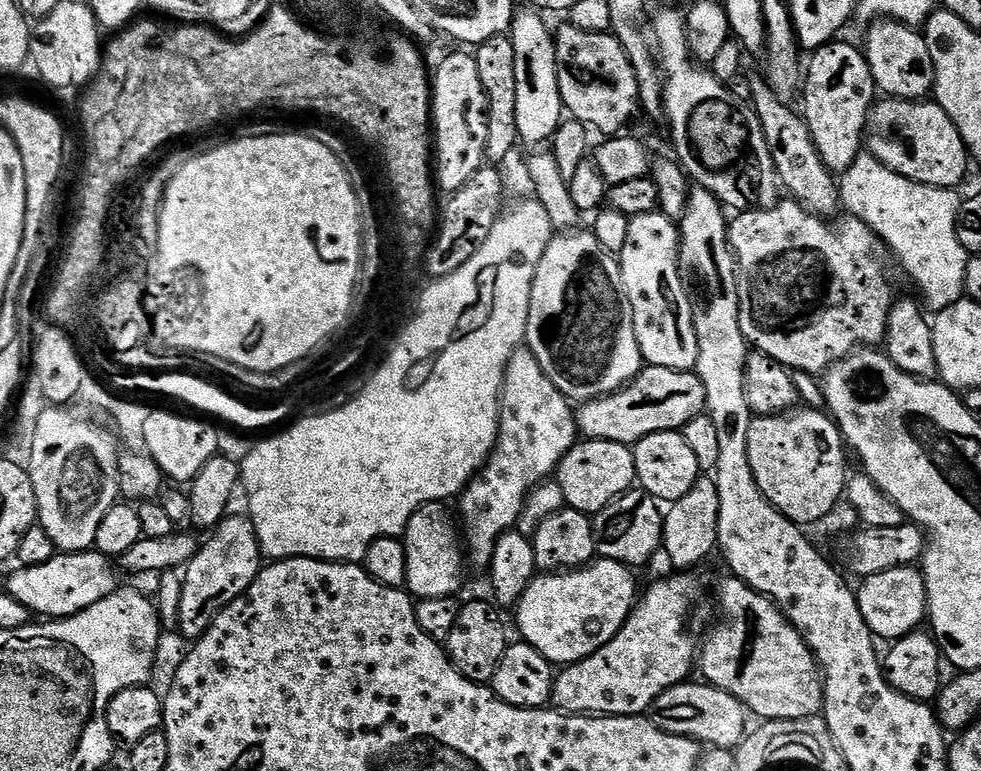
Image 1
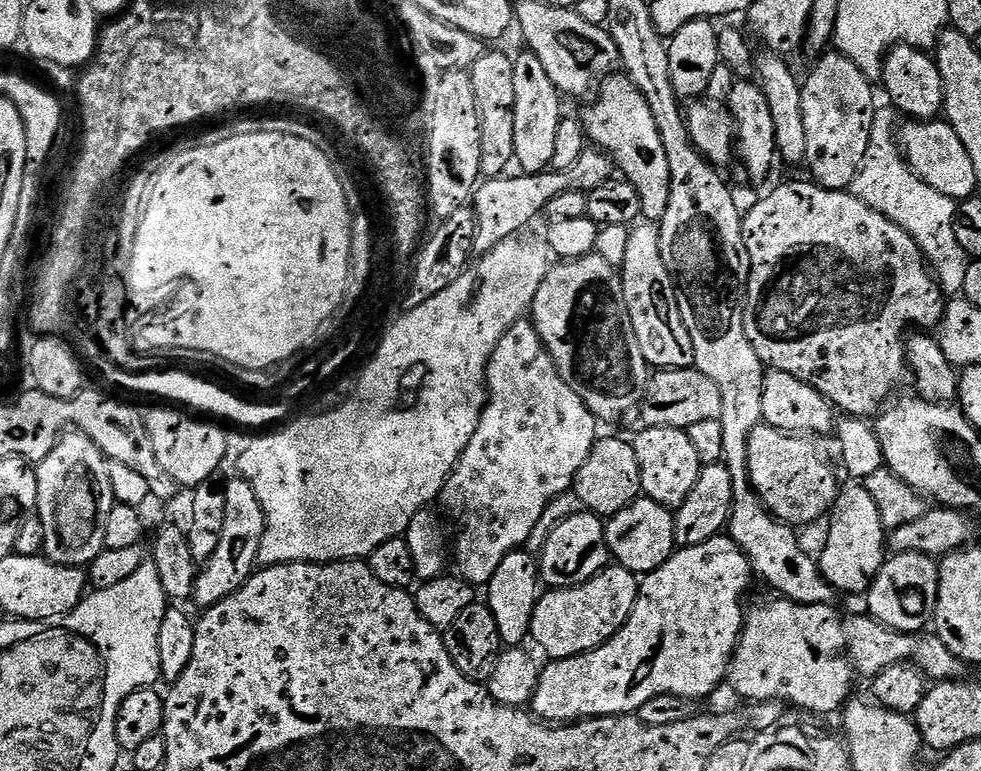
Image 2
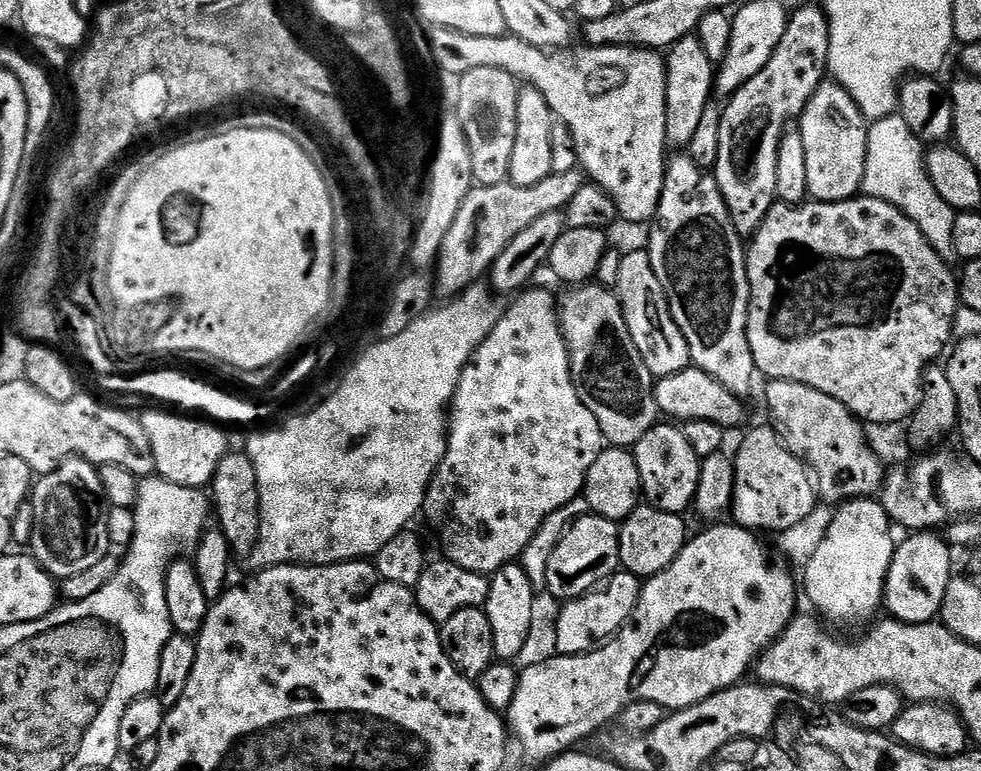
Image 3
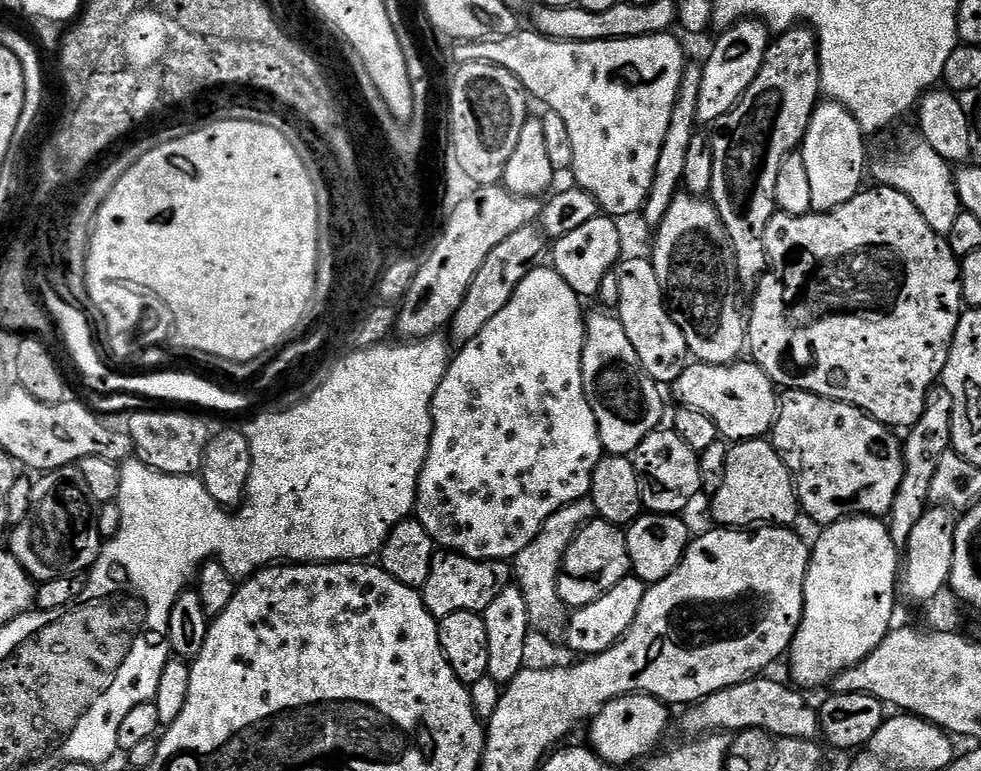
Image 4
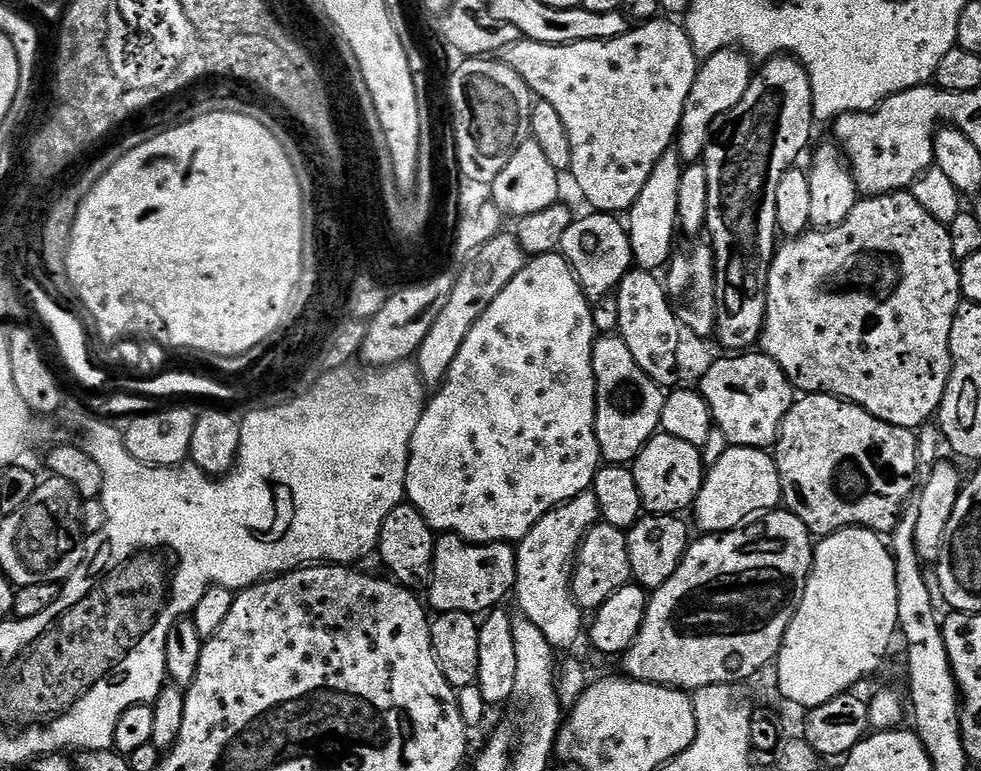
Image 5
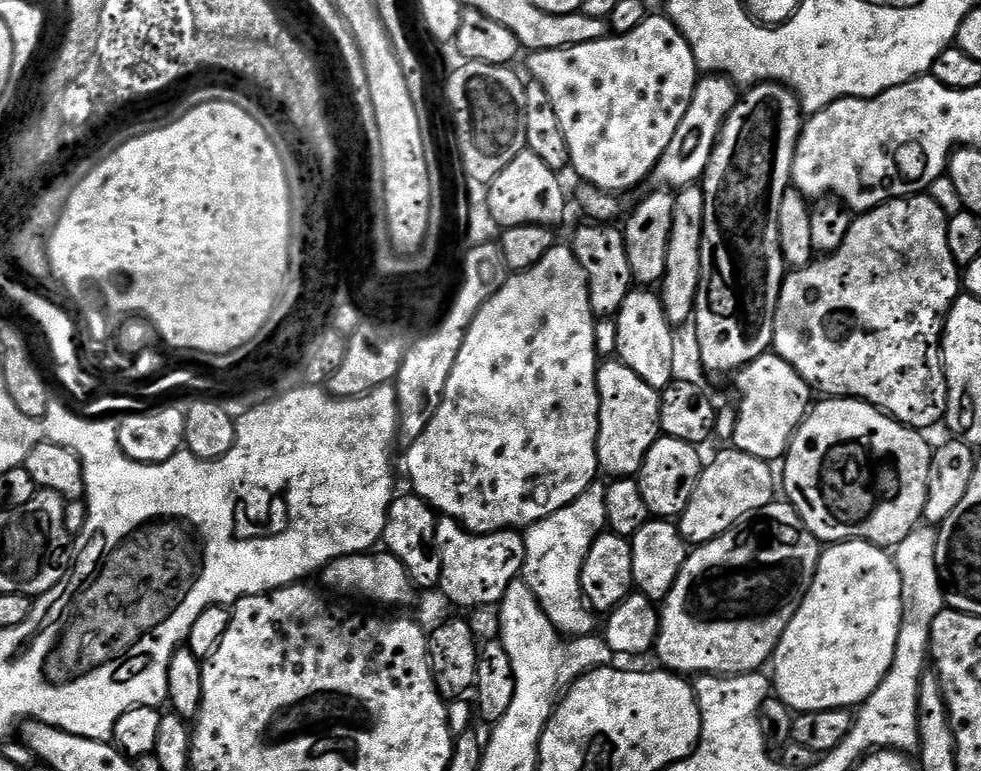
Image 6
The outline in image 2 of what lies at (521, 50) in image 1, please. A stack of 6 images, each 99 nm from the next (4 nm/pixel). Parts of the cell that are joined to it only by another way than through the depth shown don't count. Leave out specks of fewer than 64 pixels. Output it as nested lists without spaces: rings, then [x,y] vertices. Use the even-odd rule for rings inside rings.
[[[527,50],[521,51],[522,54],[518,55],[514,60],[514,154],[516,155],[515,163],[520,164],[519,171],[521,173],[527,174],[529,172],[546,172],[552,167],[552,159],[554,158],[554,145],[556,140],[556,135],[558,135],[558,126],[562,119],[562,113],[560,113],[560,100],[562,101],[561,93],[557,92],[554,82],[550,82],[550,74],[546,74],[546,70],[542,66],[542,62],[538,62],[538,58],[533,52]]]

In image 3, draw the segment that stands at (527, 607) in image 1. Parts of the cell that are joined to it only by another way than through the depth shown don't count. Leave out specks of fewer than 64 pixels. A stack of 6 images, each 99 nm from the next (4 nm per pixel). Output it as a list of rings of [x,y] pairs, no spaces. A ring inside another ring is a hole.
[[[621,570],[606,581],[603,590],[593,590],[576,600],[567,601],[560,612],[559,651],[564,654],[591,652],[594,646],[615,637],[617,631],[624,627],[625,620],[632,617],[632,609],[638,602],[641,587],[641,581],[634,578],[632,573]]]

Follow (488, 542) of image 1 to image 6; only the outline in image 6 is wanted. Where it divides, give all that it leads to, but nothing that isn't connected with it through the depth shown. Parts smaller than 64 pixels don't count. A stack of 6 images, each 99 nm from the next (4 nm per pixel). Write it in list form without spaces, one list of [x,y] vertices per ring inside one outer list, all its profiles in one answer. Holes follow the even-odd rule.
[[[560,247],[551,248],[537,264],[530,266],[525,272],[509,275],[502,290],[498,290],[498,294],[489,298],[482,306],[482,310],[478,310],[474,322],[470,322],[470,330],[466,330],[462,350],[458,350],[458,358],[454,358],[454,370],[450,370],[450,378],[446,378],[444,397],[434,418],[430,418],[424,433],[406,448],[411,491],[421,496],[440,516],[448,516],[456,520],[469,532],[526,530],[542,518],[554,514],[554,510],[562,510],[562,506],[570,506],[570,502],[574,502],[578,494],[585,492],[598,480],[600,463],[596,447],[600,425],[600,399],[596,385],[598,355],[595,346],[595,326],[598,320],[590,310],[586,274],[578,258],[573,254],[571,247]]]

